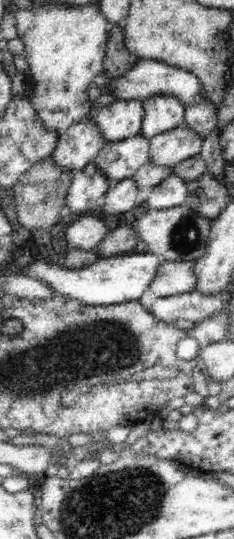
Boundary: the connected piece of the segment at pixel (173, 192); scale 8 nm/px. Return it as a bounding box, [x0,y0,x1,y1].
[147,173,188,209]

